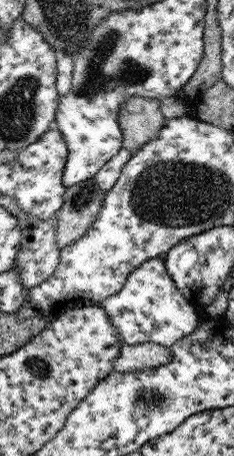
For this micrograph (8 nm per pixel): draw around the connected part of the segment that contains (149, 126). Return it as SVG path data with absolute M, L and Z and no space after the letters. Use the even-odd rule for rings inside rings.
M129 96L121 104L117 120L123 135L122 148L133 156L159 136L167 119L162 115L157 98Z

